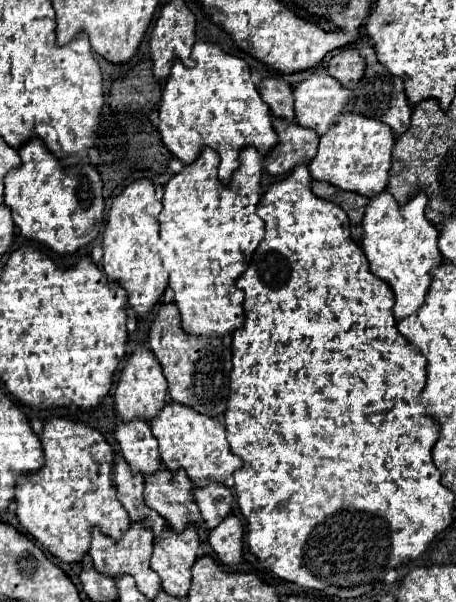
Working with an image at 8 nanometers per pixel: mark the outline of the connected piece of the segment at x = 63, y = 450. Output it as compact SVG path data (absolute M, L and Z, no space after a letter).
M52 417L44 423L42 431L42 447L44 447L44 467L36 473L22 475L16 485L16 515L26 533L50 551L62 563L80 563L82 557L90 549L92 529L98 527L104 535L118 541L130 527L130 519L126 509L116 497L116 487L112 481L114 475L114 451L106 443L106 439L84 423L68 421L62 417Z

